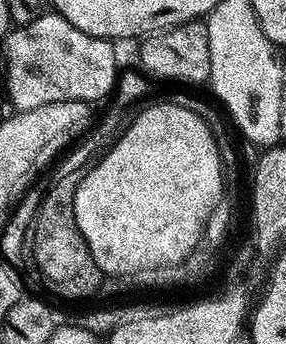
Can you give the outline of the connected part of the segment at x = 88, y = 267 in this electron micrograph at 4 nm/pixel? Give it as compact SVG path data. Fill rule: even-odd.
M78 174L71 178L69 176L59 178L55 188L51 190L47 204L43 208L39 232L37 232L37 254L39 262L49 278L53 278L57 284L51 284L53 288L41 284L41 298L48 301L55 300L87 300L91 295L100 291L105 279L99 271L97 262L93 262L93 254L89 254L89 246L77 226L75 217L75 195L77 186L83 181L83 174Z

